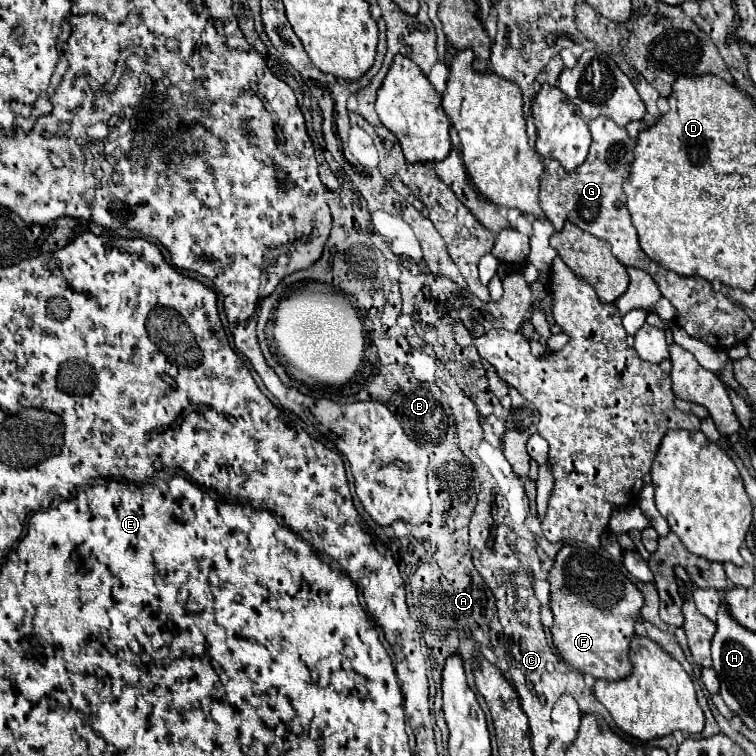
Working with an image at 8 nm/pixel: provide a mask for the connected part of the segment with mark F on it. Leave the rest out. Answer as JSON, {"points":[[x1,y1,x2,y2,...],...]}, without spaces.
{"points":[[564,545,554,559,554,565,548,575,550,591,550,609,554,613,552,625,552,641,558,649,560,657,576,667,580,673,590,673,596,679,620,681,632,673,632,665,628,661,628,645,634,637,634,625,640,617,640,609,644,605,644,595,638,587,622,573,622,569,602,557,600,553,576,545]]}

